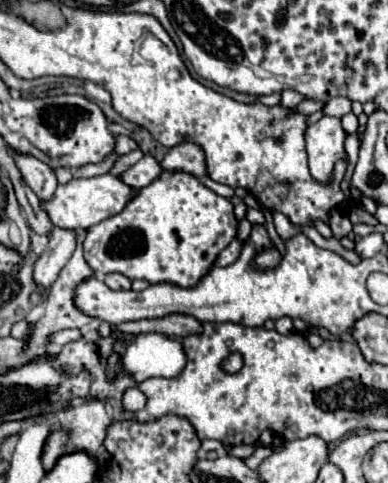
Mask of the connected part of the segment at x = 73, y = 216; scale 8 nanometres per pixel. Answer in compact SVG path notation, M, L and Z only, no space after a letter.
M103 174L103 176L95 176L95 178L77 178L67 184L59 184L55 198L49 202L41 202L41 206L49 214L49 218L55 226L81 230L81 228L95 226L97 222L119 214L137 196L137 192L139 192L139 188L125 184L117 176Z

